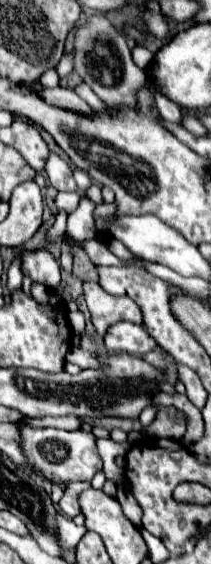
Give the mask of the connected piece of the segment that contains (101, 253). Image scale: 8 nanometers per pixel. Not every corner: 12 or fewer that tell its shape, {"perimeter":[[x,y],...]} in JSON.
{"perimeter":[[96,239],[84,241],[84,251],[94,265],[128,265],[120,263],[106,245]]}

